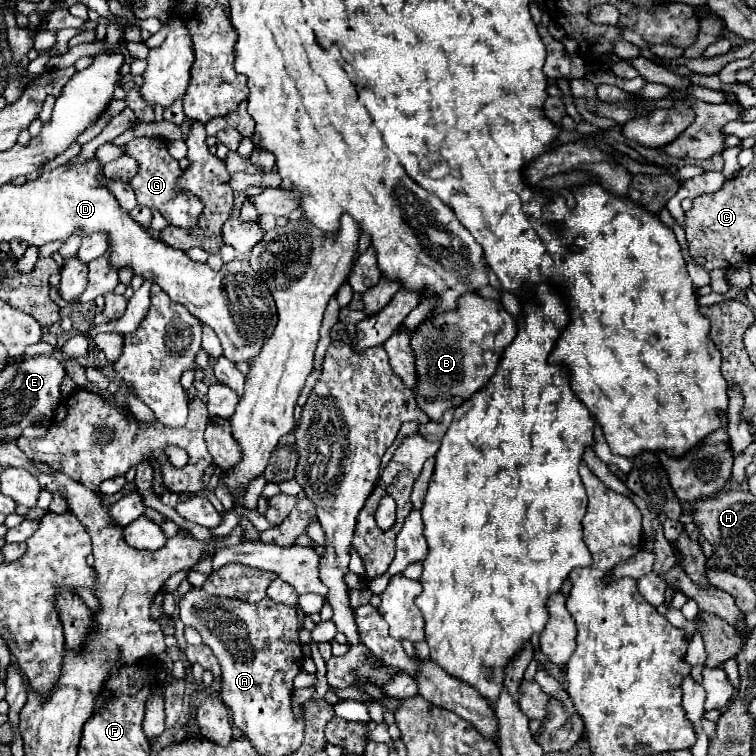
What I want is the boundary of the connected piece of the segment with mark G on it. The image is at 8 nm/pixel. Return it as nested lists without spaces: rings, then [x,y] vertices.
[[[134,138],[126,144],[126,148],[128,148],[126,154],[138,160],[140,164],[140,170],[134,178],[136,182],[132,180],[132,188],[136,192],[138,202],[148,208],[156,208],[172,226],[182,228],[182,230],[192,230],[200,220],[204,204],[202,200],[198,200],[198,196],[192,196],[192,192],[178,186],[180,174],[184,172],[178,166],[178,160],[168,154],[166,142],[160,138]]]

